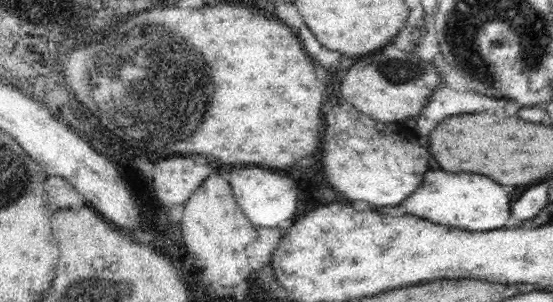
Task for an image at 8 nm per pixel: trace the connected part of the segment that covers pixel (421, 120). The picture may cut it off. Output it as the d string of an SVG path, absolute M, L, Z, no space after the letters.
M450 87L436 89L417 118L417 140L427 147L430 132L446 117L460 113L502 113L508 105L510 110L521 107L515 100L498 100L471 91L458 92Z

